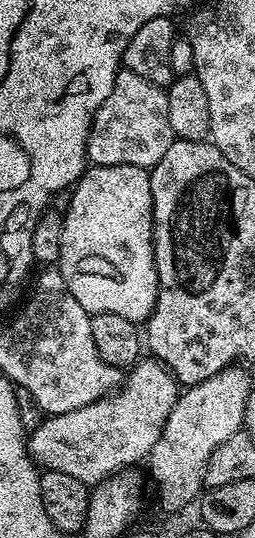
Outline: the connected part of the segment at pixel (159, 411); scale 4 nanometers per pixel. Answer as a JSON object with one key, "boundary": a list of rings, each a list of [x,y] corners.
{"boundary":[[[141,358],[136,366],[127,372],[120,386],[103,395],[98,401],[82,409],[70,409],[70,413],[41,418],[41,423],[33,431],[31,428],[27,436],[28,454],[37,468],[44,471],[67,473],[89,485],[100,484],[112,475],[135,468],[135,463],[143,464],[147,460],[150,449],[154,449],[154,445],[162,437],[164,422],[166,417],[170,417],[170,409],[174,409],[177,398],[178,384],[171,371],[164,364],[157,363],[155,358]]]}

